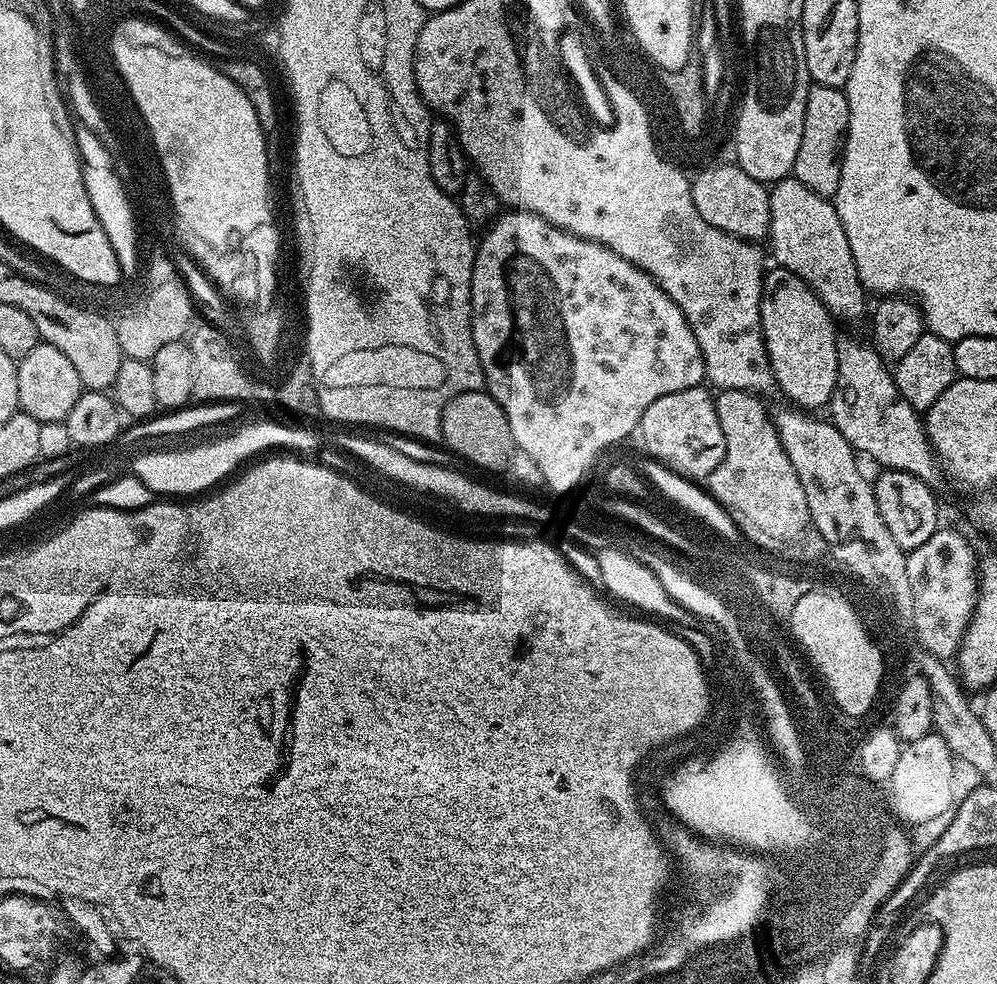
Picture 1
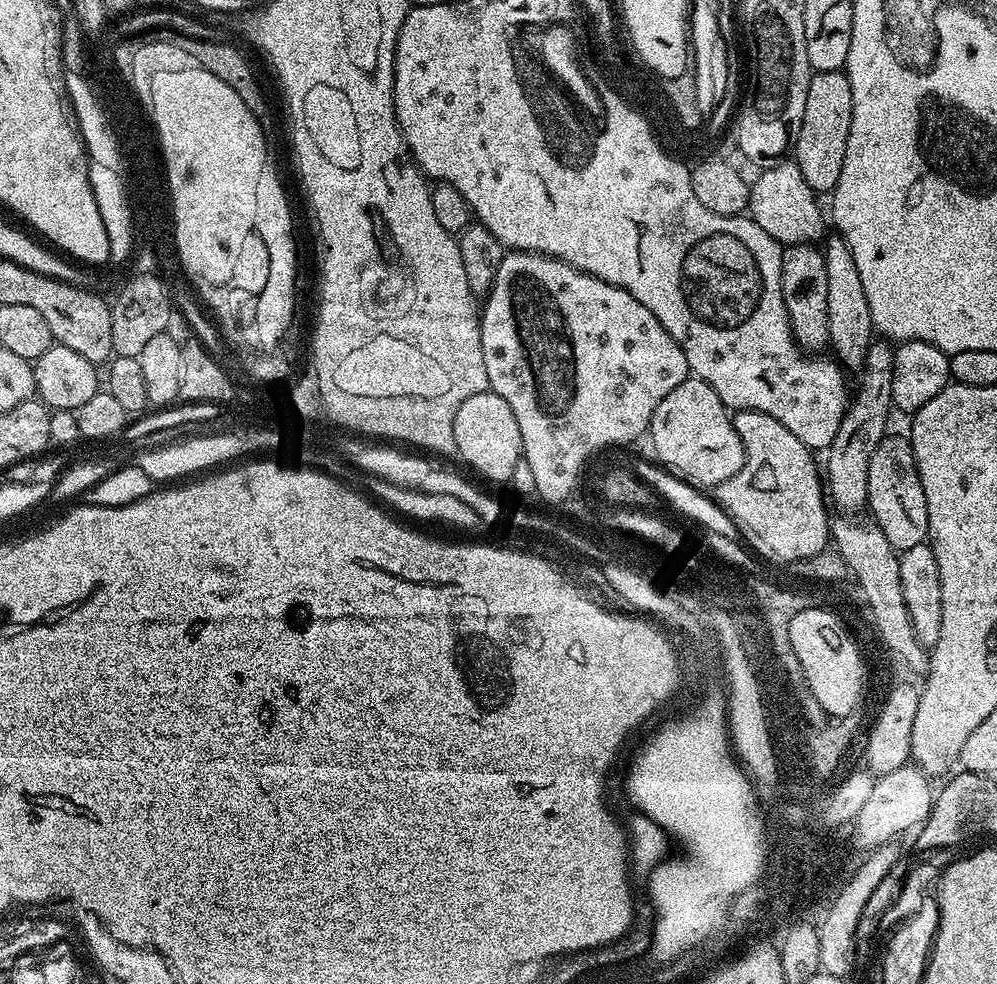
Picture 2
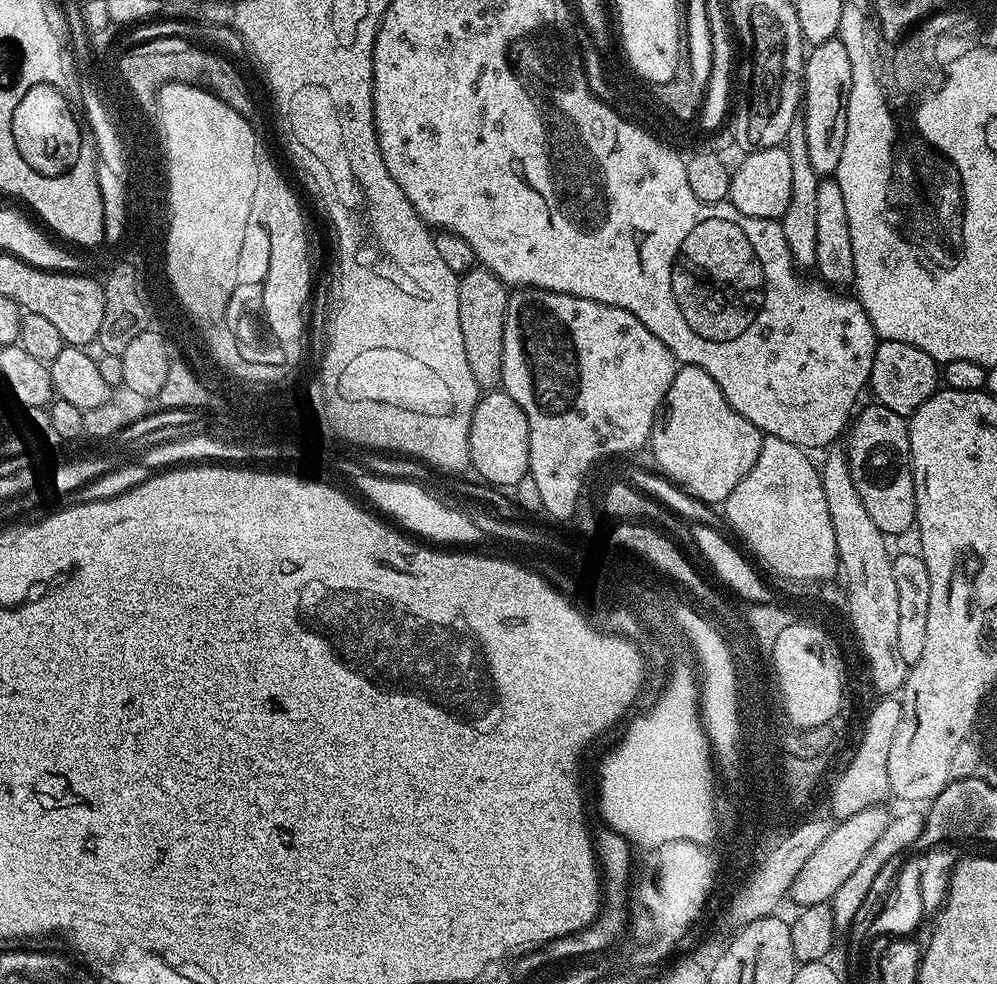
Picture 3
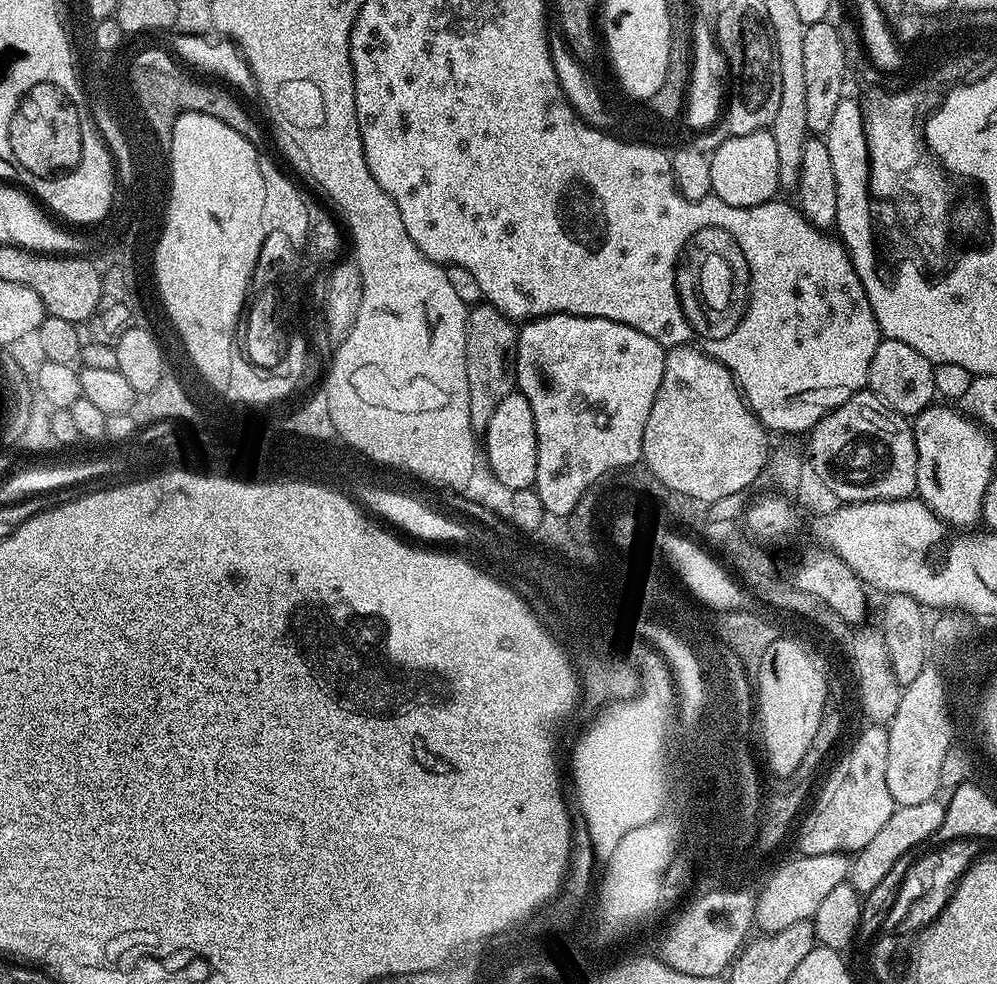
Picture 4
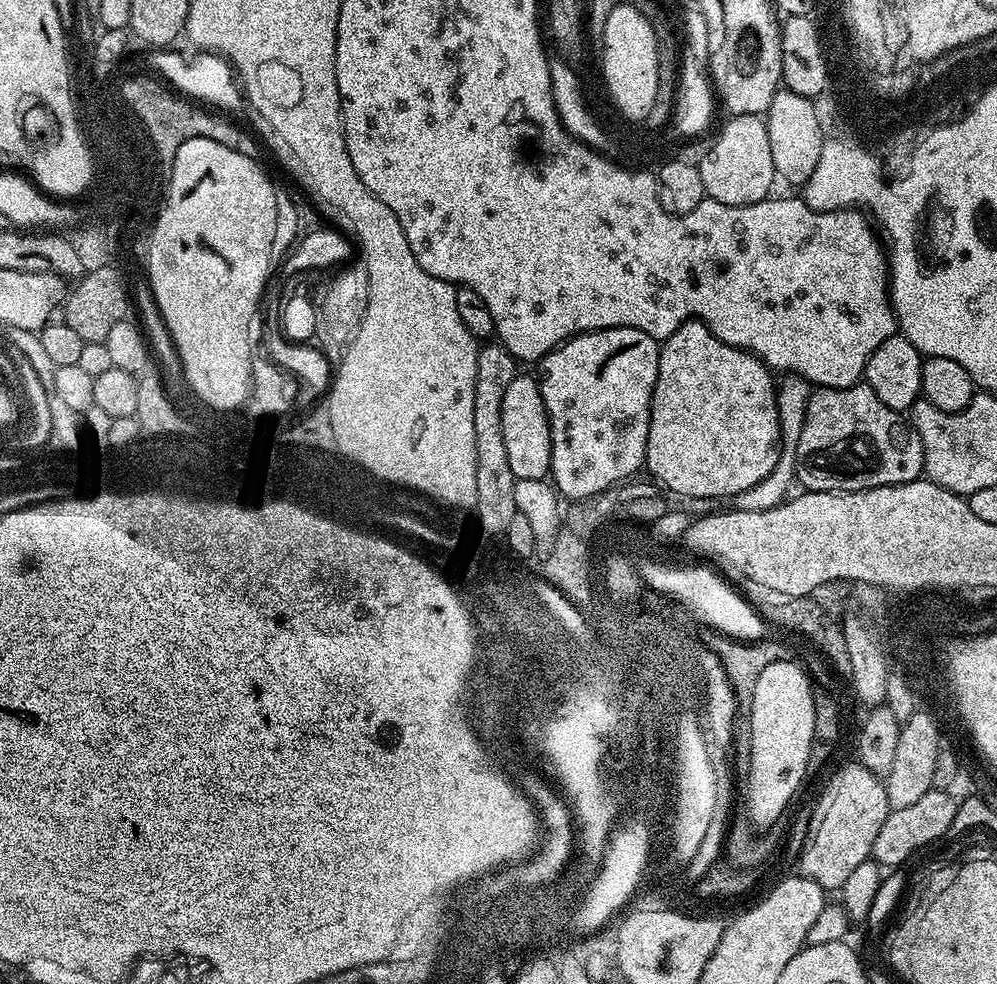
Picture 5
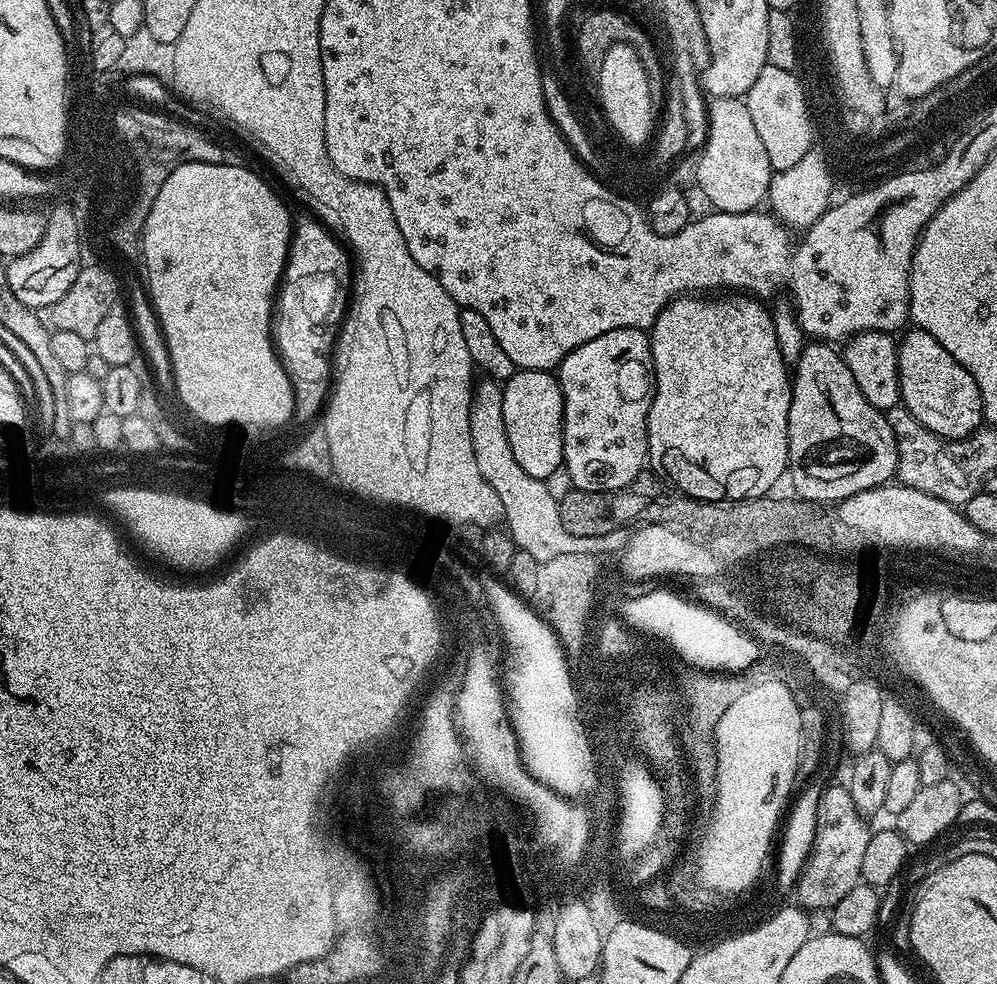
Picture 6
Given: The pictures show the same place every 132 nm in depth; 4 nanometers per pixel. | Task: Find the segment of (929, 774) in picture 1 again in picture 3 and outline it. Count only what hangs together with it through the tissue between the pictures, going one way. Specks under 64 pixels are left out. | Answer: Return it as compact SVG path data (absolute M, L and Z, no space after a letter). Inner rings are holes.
M877 806L867 808L853 816L845 816L833 827L835 833L830 840L822 842L822 846L807 859L805 866L798 872L794 878L790 891L790 900L796 903L796 906L807 906L810 904L823 904L831 901L834 890L858 870L858 862L862 862L864 855L870 851L870 846L878 842L882 830L886 830L890 819L890 812L887 807Z

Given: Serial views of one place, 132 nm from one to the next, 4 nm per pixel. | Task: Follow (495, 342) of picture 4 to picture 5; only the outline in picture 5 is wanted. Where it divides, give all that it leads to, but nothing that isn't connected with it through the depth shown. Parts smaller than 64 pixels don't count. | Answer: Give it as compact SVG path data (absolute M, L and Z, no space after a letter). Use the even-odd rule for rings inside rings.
M486 344L476 356L474 390L474 442L475 442L475 478L477 479L480 516L484 526L502 530L508 526L517 514L514 502L516 476L507 459L506 442L502 433L502 399L510 382L518 374L516 361L503 345Z

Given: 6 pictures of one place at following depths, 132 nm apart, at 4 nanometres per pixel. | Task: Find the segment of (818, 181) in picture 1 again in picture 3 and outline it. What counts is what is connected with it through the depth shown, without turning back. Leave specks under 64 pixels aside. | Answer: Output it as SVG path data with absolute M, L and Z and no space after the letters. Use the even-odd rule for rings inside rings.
M839 38L815 45L807 53L804 62L802 119L806 130L806 151L810 154L810 166L814 166L814 170L821 178L828 178L835 174L838 170L838 162L842 158L842 146L846 146L846 110L851 81L850 58L846 54L846 46L842 46Z

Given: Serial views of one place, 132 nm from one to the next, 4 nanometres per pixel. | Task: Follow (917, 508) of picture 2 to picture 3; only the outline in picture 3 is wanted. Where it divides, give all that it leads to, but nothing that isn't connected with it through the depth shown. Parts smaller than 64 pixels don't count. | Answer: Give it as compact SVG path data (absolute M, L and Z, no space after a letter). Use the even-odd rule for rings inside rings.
M875 402L869 404L869 408L861 407L851 421L846 443L848 465L854 486L862 498L862 506L866 506L866 514L874 518L874 526L878 526L885 537L893 538L902 535L916 523L916 491L908 422L886 406Z

